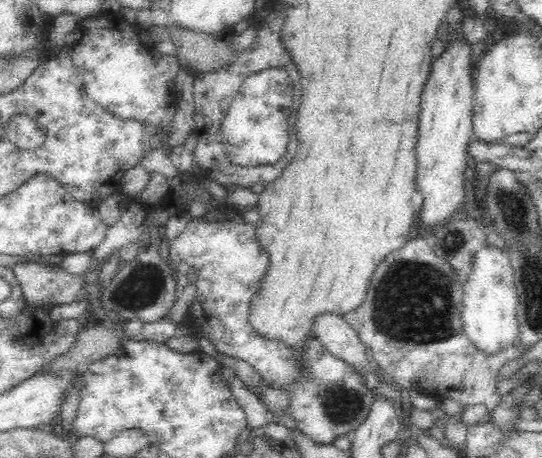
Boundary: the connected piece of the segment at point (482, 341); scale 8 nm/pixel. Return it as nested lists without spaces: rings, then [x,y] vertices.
[[[482,242],[470,260],[470,270],[462,275],[462,320],[468,338],[480,349],[495,351],[500,345],[514,343],[514,308],[518,302],[513,270],[508,255],[494,243]]]

